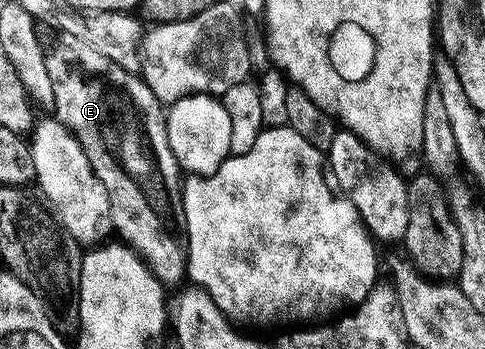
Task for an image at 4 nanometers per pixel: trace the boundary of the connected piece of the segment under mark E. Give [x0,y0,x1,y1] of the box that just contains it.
[43,30,187,285]

